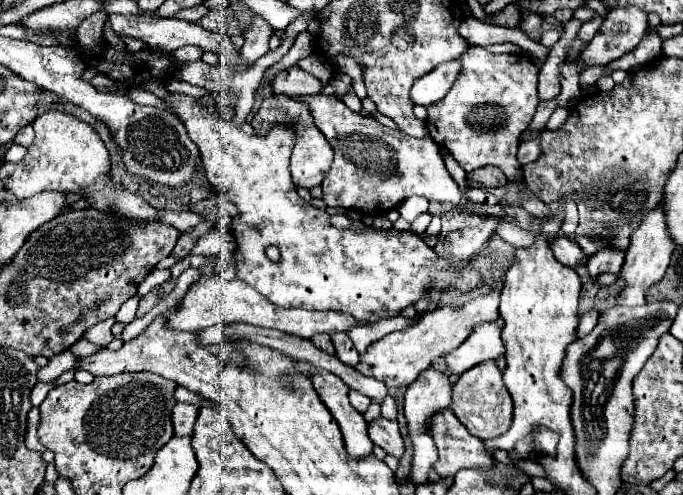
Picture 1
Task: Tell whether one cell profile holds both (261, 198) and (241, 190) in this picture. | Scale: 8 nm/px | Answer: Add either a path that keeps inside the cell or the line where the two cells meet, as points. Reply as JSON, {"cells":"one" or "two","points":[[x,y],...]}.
{"cells":"one","points":[[261,203]]}

